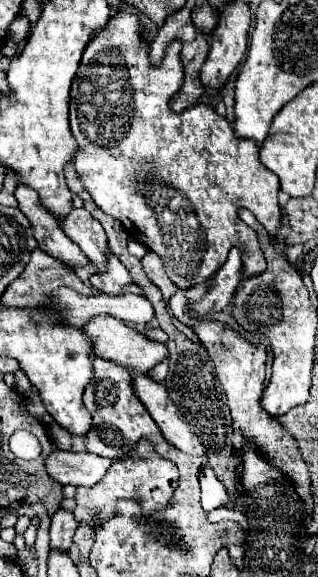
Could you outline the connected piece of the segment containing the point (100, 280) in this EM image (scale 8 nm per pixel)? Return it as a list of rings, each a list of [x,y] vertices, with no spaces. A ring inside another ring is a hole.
[[[108,254],[108,272],[106,274],[98,274],[98,272],[92,274],[90,282],[102,294],[120,296],[120,294],[124,294],[124,286],[132,284],[132,278],[130,278],[128,270],[124,268],[124,264],[114,254]]]

